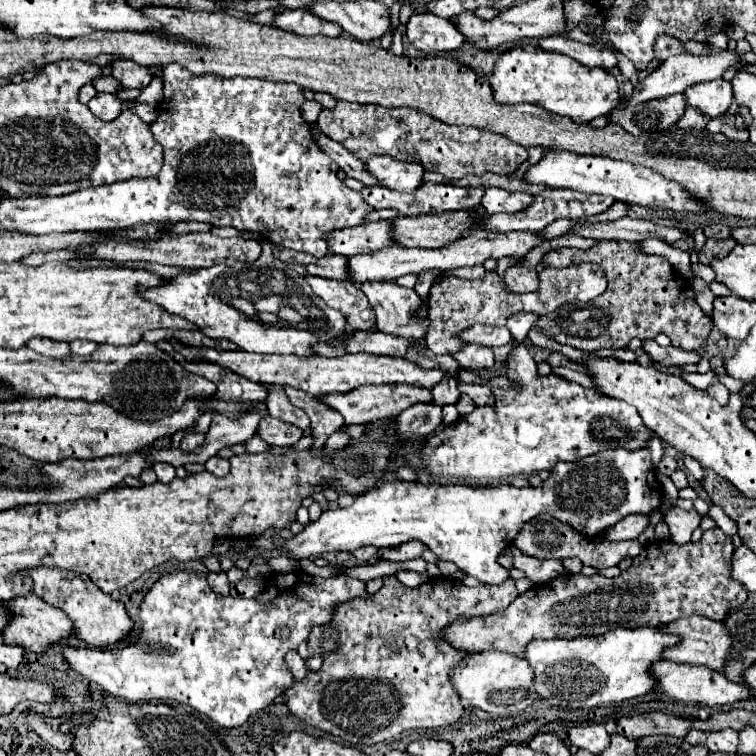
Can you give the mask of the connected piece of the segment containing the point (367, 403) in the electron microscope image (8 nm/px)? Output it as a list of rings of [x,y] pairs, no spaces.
[[[360,386],[360,390],[350,390],[348,394],[326,394],[324,398],[324,406],[332,406],[332,410],[340,412],[344,418],[344,424],[370,424],[370,422],[378,422],[378,420],[388,420],[388,418],[396,418],[402,410],[406,410],[408,406],[416,404],[416,402],[430,402],[432,398],[430,390],[422,390],[420,386]]]

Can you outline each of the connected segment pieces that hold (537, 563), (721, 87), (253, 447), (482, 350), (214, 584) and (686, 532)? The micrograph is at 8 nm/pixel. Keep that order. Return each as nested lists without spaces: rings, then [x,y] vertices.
[[[514,546],[510,548],[512,558],[514,558],[514,568],[522,570],[534,584],[548,582],[560,574],[564,574],[562,562],[560,560],[540,560],[540,558],[528,558],[526,554],[520,554]]]
[[[724,78],[690,86],[684,94],[688,98],[688,106],[698,108],[700,112],[710,114],[712,118],[722,116],[734,100],[732,86]]]
[[[255,435],[250,440],[247,440],[244,445],[247,453],[262,453],[265,452],[270,446],[268,443],[264,442],[264,440],[262,440],[258,435]]]
[[[466,344],[462,350],[458,350],[456,354],[450,354],[460,368],[464,370],[472,370],[472,372],[480,372],[480,370],[490,370],[494,368],[494,354],[490,348],[486,346],[478,346],[478,344]]]
[[[210,572],[208,584],[216,594],[230,594],[230,582],[226,578],[226,572]]]
[[[674,506],[668,514],[666,514],[666,524],[670,528],[670,534],[672,534],[672,542],[676,546],[684,546],[690,542],[690,536],[692,532],[700,526],[700,514],[696,510],[682,510],[678,506]]]

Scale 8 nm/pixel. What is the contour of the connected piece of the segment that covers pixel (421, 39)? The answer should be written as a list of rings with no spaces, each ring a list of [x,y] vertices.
[[[416,14],[406,24],[408,42],[426,54],[430,52],[452,52],[464,42],[464,36],[450,20],[434,14]]]

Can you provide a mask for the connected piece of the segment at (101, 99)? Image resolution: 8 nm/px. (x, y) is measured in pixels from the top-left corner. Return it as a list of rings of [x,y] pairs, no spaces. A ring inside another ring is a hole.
[[[98,92],[90,102],[88,108],[92,110],[94,116],[102,118],[102,120],[114,120],[118,118],[118,114],[122,112],[122,102],[114,96],[114,94],[106,94],[106,92]]]

